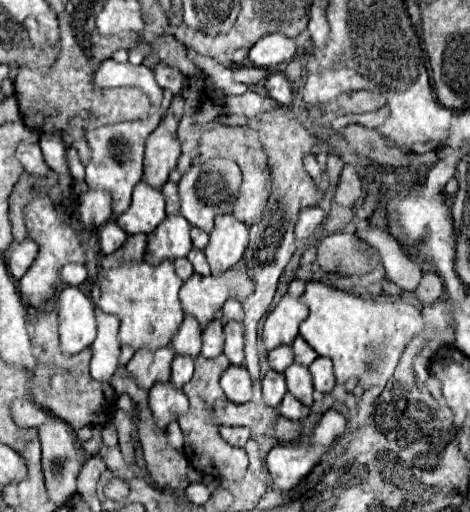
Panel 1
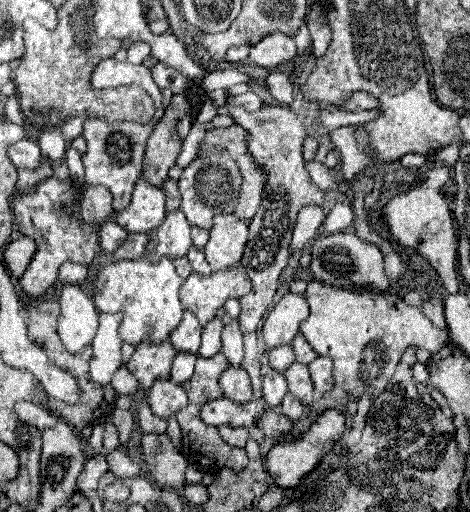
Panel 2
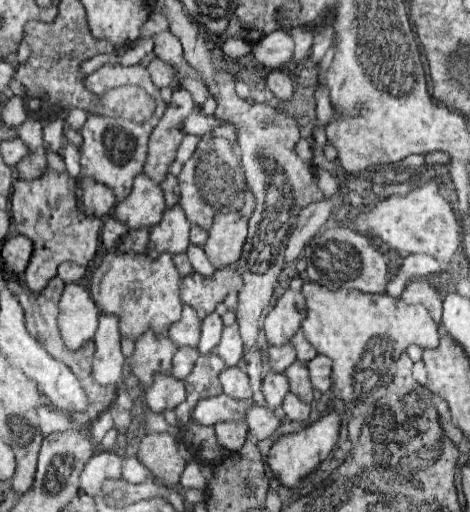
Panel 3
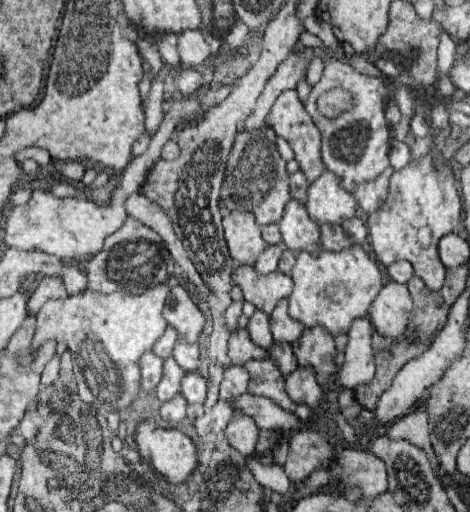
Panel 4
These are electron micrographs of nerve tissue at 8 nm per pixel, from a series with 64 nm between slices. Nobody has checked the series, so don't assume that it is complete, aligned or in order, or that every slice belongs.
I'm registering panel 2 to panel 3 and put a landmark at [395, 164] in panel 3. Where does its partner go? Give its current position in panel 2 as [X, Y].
[395, 164]

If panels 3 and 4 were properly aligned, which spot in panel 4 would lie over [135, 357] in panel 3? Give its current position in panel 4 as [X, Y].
[334, 357]

